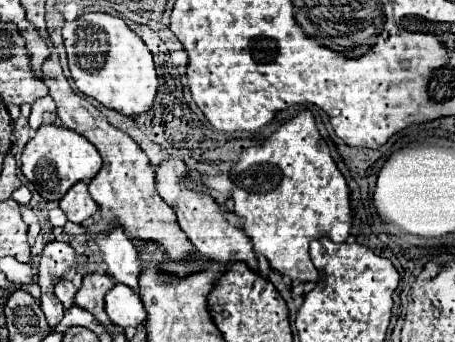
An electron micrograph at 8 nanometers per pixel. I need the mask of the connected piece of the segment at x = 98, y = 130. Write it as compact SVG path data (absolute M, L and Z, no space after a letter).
M49 43L49 49L51 49L51 57L43 65L43 73L45 73L43 83L49 87L49 95L57 103L57 115L61 119L61 125L71 131L77 131L89 143L93 143L103 159L101 171L89 183L89 193L99 205L99 215L97 215L97 221L87 227L87 231L89 233L111 231L111 223L119 223L131 241L135 241L135 239L137 241L155 241L167 253L167 261L161 265L163 273L183 279L187 275L203 271L205 267L199 263L193 243L187 239L187 235L183 235L183 231L175 219L175 211L171 211L171 207L157 193L155 171L153 171L147 155L127 133L123 133L123 131L115 129L111 123L107 123L107 119L99 113L99 109L95 109L85 97L77 95L69 87L69 81L65 79L65 75L61 71L57 51L51 43Z

